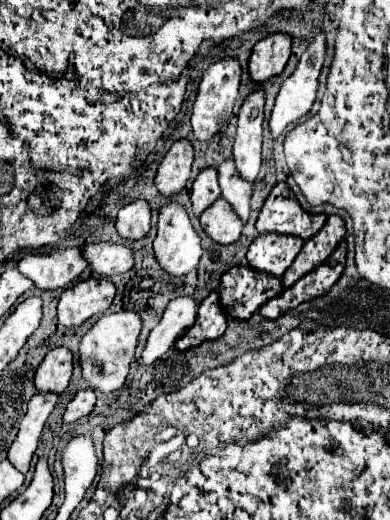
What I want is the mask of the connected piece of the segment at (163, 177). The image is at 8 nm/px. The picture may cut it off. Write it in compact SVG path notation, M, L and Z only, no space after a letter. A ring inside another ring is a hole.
M180 139L170 147L170 151L164 155L164 159L158 167L156 179L154 179L154 185L160 191L160 195L174 197L184 189L184 185L190 177L192 157L194 157L192 143L188 139Z

